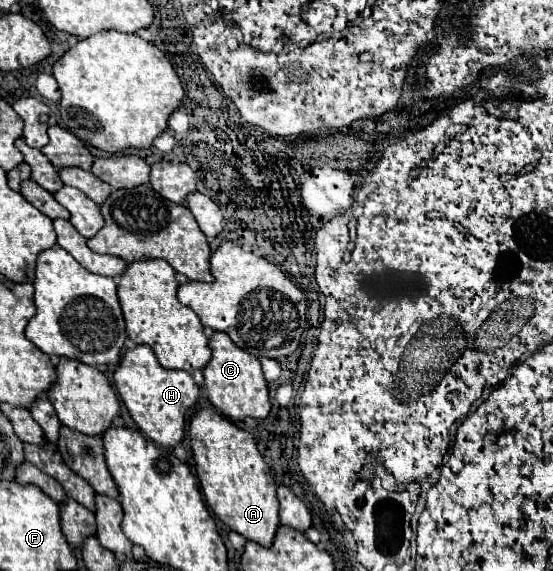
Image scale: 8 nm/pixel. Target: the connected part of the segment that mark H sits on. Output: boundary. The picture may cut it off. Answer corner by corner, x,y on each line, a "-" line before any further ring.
136,345
122,355
122,361
114,371
114,385
140,431
158,447
172,449
184,441
186,413
200,399
200,387
190,373
164,369
148,345

